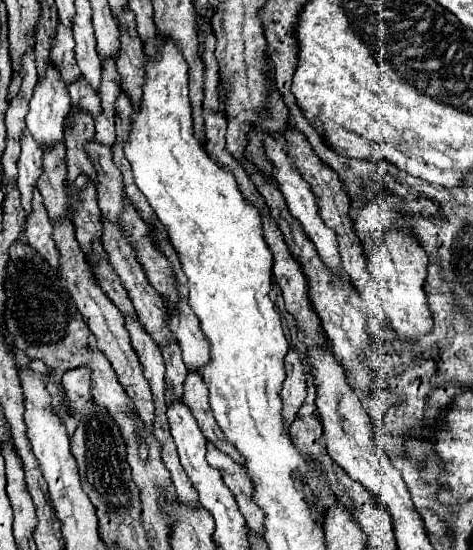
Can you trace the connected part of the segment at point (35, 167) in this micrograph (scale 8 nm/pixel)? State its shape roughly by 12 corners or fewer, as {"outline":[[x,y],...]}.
{"outline":[[25,128],[17,186],[31,210],[33,186],[41,176],[41,144]]}

